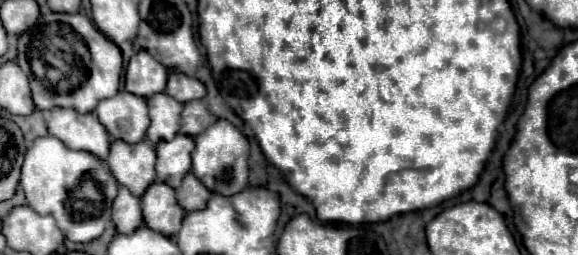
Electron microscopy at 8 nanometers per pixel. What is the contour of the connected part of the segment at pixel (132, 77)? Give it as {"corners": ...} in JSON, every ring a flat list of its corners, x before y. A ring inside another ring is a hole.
{"corners":[[138,50,126,68,126,90,148,98,152,94,164,92,166,88,166,78,168,78,168,70,150,54,146,54,146,50]]}

